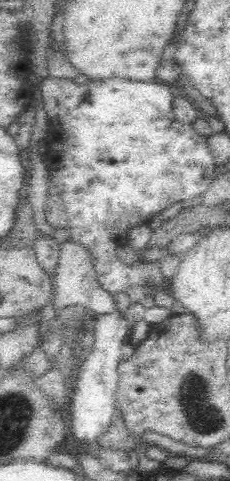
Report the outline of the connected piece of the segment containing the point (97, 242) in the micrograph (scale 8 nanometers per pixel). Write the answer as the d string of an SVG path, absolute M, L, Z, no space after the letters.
M46 77L41 82L44 108L50 120L45 138L49 146L47 170L56 182L67 215L67 227L71 240L87 253L97 279L109 292L123 292L128 286L143 284L147 279L163 283L159 264L147 263L137 269L129 269L119 259L117 248L128 242L132 228L149 223L153 215L161 214L177 204L202 197L214 181L214 154L209 141L189 123L182 123L174 113L177 97L173 82L161 79L151 82L109 78L95 84L71 84L68 78Z

